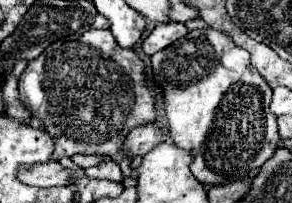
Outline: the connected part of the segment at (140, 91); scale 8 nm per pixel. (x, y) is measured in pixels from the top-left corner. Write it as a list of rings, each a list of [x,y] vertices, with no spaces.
[[[88,30],[82,36],[70,40],[58,40],[46,48],[36,60],[28,64],[18,80],[20,100],[32,112],[34,118],[44,122],[46,132],[54,140],[54,160],[60,160],[64,154],[108,154],[124,170],[124,178],[130,176],[132,156],[122,150],[122,144],[128,132],[134,126],[156,120],[156,98],[148,90],[144,76],[144,62],[132,48],[120,48],[110,30]]]

